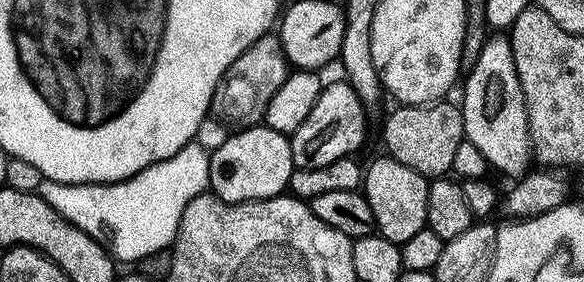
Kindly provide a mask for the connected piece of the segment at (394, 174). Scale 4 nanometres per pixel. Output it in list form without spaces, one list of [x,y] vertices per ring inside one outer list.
[[[380,154],[371,165],[366,165],[362,173],[361,191],[373,210],[378,235],[401,246],[409,242],[417,230],[427,227],[428,183],[428,177],[417,174],[417,170],[409,170],[409,166],[401,166],[401,162],[386,154]]]

